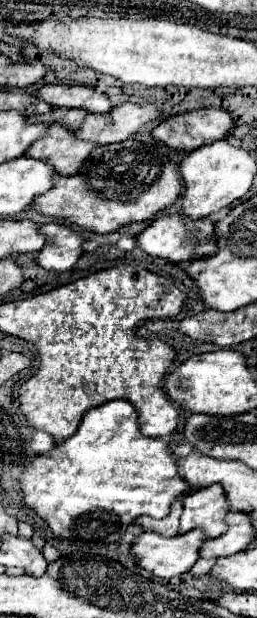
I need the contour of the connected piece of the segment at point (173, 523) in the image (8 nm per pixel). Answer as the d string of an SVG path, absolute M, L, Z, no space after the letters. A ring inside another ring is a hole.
M177 500L171 506L171 514L167 518L155 520L155 518L149 518L149 516L141 516L137 520L137 524L141 524L145 530L161 534L161 536L175 536L175 534L179 534L179 516L181 516L181 512L183 512L183 502Z

